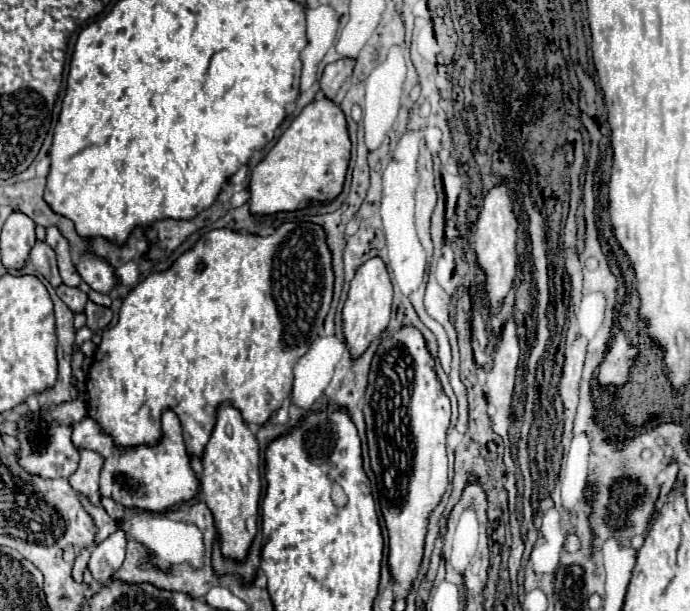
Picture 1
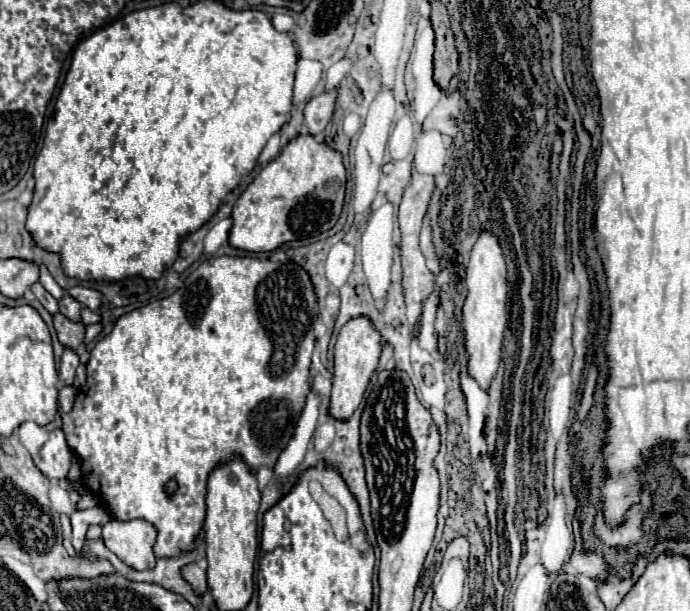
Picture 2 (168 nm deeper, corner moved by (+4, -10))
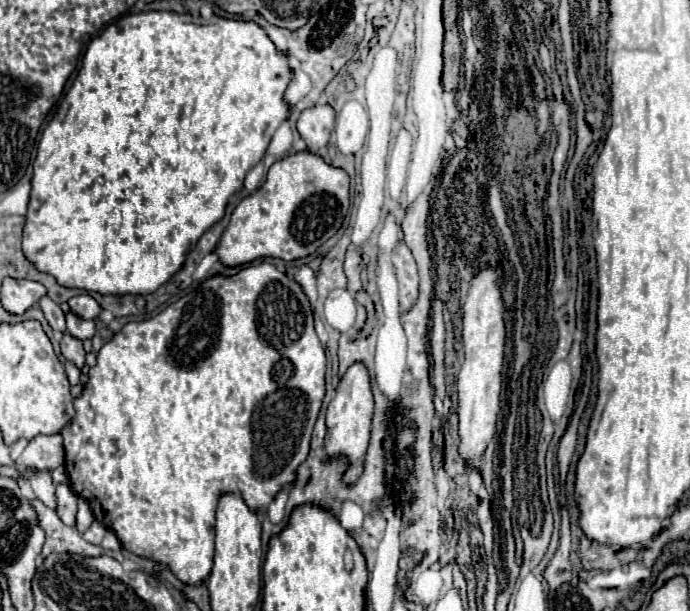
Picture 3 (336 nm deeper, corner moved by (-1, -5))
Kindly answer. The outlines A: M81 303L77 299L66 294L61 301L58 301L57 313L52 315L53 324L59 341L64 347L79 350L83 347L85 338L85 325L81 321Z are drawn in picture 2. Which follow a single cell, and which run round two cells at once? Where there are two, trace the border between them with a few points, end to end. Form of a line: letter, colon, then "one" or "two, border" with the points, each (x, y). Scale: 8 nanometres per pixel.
A: two, border (57, 310), (73, 320), (80, 320)

